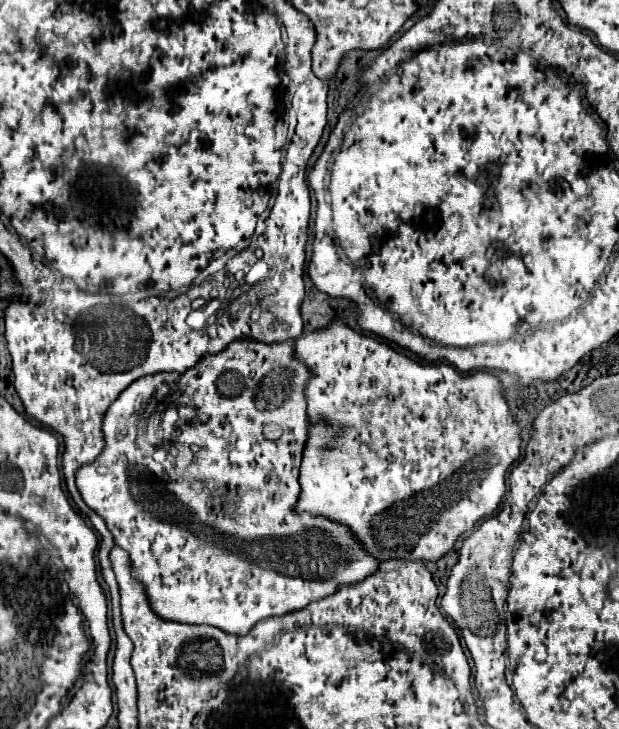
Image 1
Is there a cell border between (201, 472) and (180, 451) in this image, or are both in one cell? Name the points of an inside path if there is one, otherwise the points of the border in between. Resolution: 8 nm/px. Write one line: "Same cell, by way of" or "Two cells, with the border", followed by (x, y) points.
Same cell, by way of (185, 472)

